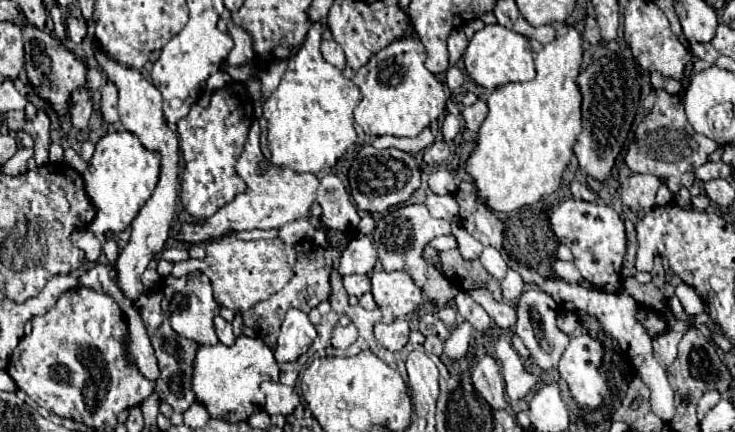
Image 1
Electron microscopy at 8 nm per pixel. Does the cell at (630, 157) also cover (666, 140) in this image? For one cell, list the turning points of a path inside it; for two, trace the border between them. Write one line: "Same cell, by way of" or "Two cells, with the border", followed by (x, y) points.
Same cell, by way of (646, 148)

